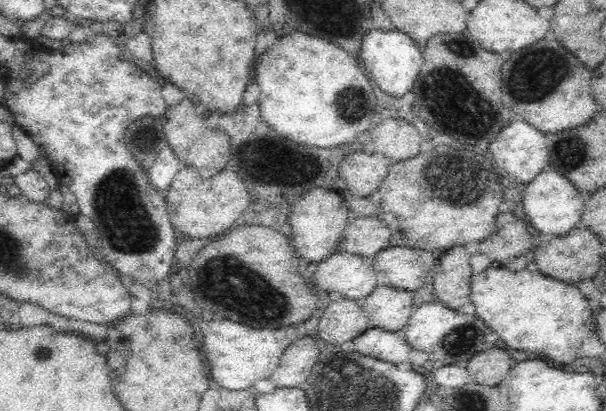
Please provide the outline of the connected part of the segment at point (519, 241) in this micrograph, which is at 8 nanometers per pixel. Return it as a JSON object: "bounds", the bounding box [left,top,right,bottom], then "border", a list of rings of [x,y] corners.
{"bounds":[477,212,532,266],"border":[[[500,212],[496,218],[496,232],[478,242],[477,252],[486,254],[494,265],[505,266],[511,259],[524,255],[532,248],[532,235],[526,229],[526,222],[512,212]]]}

